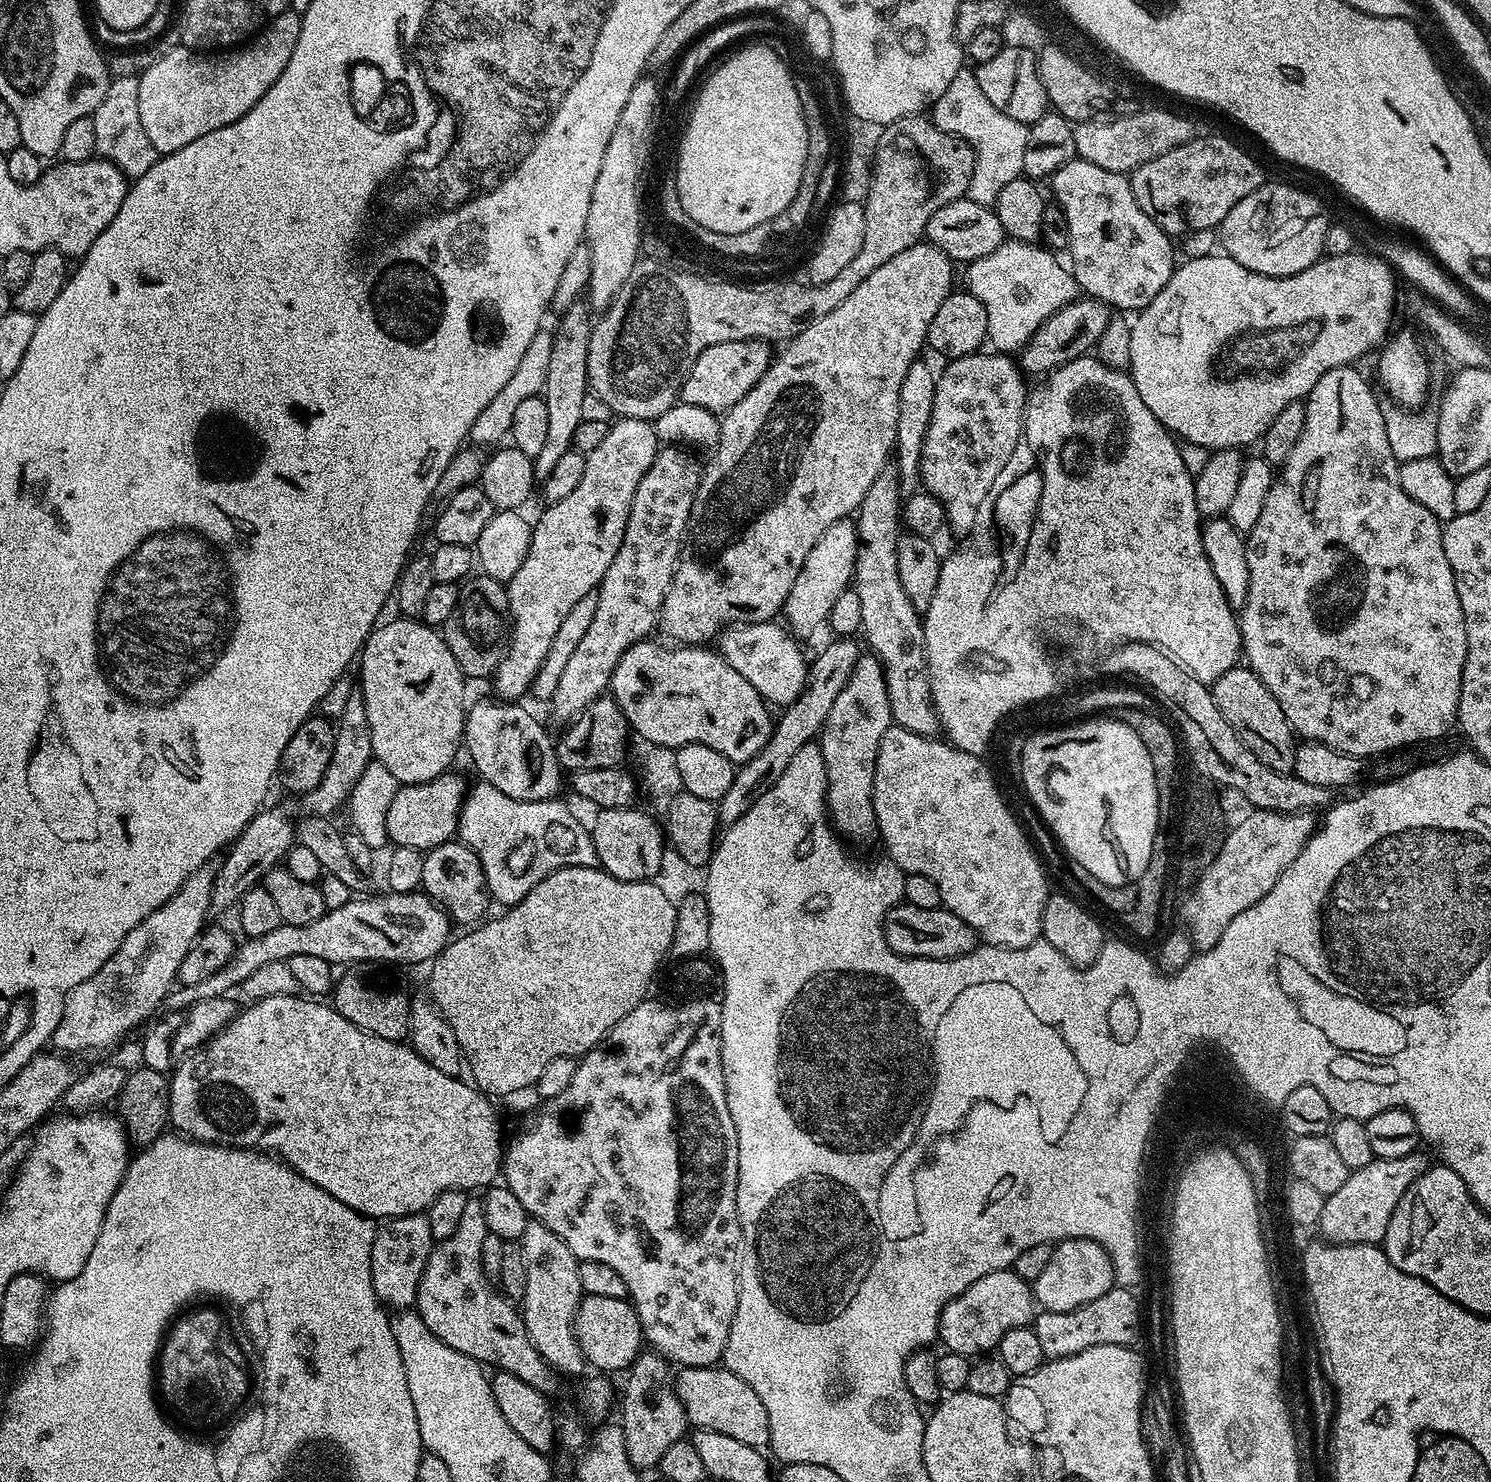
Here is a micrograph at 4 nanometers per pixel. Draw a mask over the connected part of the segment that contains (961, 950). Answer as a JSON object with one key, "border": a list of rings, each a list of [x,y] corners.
{"border":[[[907,902],[893,903],[884,913],[884,937],[899,956],[916,956],[919,960],[953,960],[978,946],[975,930],[949,908],[923,908]]]}

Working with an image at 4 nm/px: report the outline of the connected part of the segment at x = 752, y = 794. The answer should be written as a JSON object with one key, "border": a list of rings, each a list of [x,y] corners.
{"border":[[[836,638],[833,644],[828,644],[816,656],[816,661],[811,661],[806,672],[806,683],[798,699],[792,701],[783,709],[784,712],[775,721],[772,737],[750,758],[745,764],[739,765],[734,774],[734,782],[730,782],[730,790],[718,802],[718,820],[721,825],[727,826],[738,822],[746,810],[760,797],[763,792],[770,790],[774,782],[786,770],[786,766],[802,750],[806,743],[815,741],[820,735],[821,728],[826,722],[826,714],[830,714],[830,706],[834,706],[834,698],[842,692],[842,686],[848,681],[848,676],[859,662],[862,649],[852,638]]]}

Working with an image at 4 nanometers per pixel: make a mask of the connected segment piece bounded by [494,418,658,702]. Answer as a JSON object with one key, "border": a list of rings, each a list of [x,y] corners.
{"border":[[[617,419],[609,427],[606,438],[592,452],[585,455],[586,470],[582,470],[582,482],[578,482],[578,487],[566,498],[562,498],[562,502],[547,505],[540,521],[531,525],[532,537],[525,560],[512,580],[506,584],[510,639],[507,641],[504,657],[494,673],[497,692],[495,695],[501,701],[515,701],[523,692],[527,693],[531,689],[534,678],[546,658],[546,650],[550,650],[550,642],[554,642],[554,634],[558,634],[558,626],[562,626],[562,618],[566,618],[566,614],[570,614],[573,606],[582,602],[586,594],[599,589],[606,570],[610,570],[610,562],[614,562],[614,554],[618,554],[618,546],[622,546],[638,482],[642,482],[646,470],[650,470],[657,451],[656,430],[649,421]]]}

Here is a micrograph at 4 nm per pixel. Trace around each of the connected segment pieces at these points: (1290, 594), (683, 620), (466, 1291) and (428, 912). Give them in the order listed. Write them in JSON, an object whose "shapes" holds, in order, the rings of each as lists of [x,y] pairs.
{"shapes":[[[[1359,367],[1335,368],[1309,390],[1304,409],[1306,426],[1302,426],[1302,438],[1298,438],[1290,458],[1279,469],[1266,494],[1266,506],[1258,522],[1246,534],[1246,566],[1250,566],[1250,586],[1246,602],[1239,609],[1240,643],[1242,656],[1247,667],[1266,682],[1270,694],[1278,698],[1282,714],[1290,722],[1297,737],[1308,742],[1324,744],[1335,752],[1344,752],[1347,756],[1380,756],[1383,752],[1392,752],[1395,748],[1404,748],[1407,744],[1420,744],[1423,740],[1436,740],[1447,734],[1456,724],[1458,694],[1462,686],[1462,670],[1468,653],[1466,642],[1466,622],[1462,614],[1462,602],[1450,570],[1450,561],[1442,546],[1444,530],[1442,522],[1426,510],[1406,490],[1402,490],[1400,464],[1390,450],[1386,438],[1386,422],[1381,401],[1376,401],[1368,380],[1359,372]]],[[[921,242],[910,246],[906,250],[902,250],[902,254],[897,254],[895,258],[890,258],[890,262],[886,262],[886,266],[878,266],[878,270],[874,270],[874,274],[870,274],[870,278],[866,278],[866,282],[862,282],[862,286],[858,286],[858,290],[854,290],[854,294],[850,294],[850,298],[846,298],[846,302],[842,302],[842,306],[834,306],[834,310],[830,310],[830,314],[826,314],[822,318],[818,318],[812,324],[805,324],[801,332],[797,336],[793,336],[791,340],[783,345],[784,353],[777,355],[773,359],[772,365],[766,370],[766,374],[762,374],[762,378],[754,386],[754,390],[750,390],[750,394],[746,394],[746,398],[742,398],[742,402],[738,402],[726,413],[723,413],[720,420],[720,443],[716,445],[712,456],[702,468],[701,491],[697,492],[694,498],[694,506],[692,507],[692,517],[688,519],[688,530],[686,533],[686,547],[683,549],[680,557],[680,563],[677,565],[676,573],[672,579],[670,590],[666,594],[664,604],[660,608],[660,617],[658,619],[658,628],[665,632],[668,636],[673,636],[673,641],[679,642],[684,646],[700,646],[705,642],[712,642],[719,637],[722,629],[729,624],[753,624],[758,619],[758,612],[752,608],[765,608],[768,612],[779,613],[784,607],[786,598],[790,594],[790,586],[794,586],[794,578],[798,578],[798,574],[802,570],[802,566],[806,562],[806,554],[810,554],[810,550],[814,550],[814,542],[818,542],[818,538],[822,538],[822,534],[826,530],[826,526],[834,526],[834,522],[851,517],[853,513],[859,509],[862,498],[866,498],[866,490],[870,490],[870,482],[874,482],[874,478],[878,478],[881,469],[886,466],[889,458],[893,455],[896,447],[896,427],[898,426],[898,393],[902,391],[902,378],[906,378],[906,370],[910,370],[913,360],[921,355],[920,347],[925,347],[928,338],[928,327],[930,322],[934,322],[934,314],[938,314],[942,302],[946,302],[946,298],[954,291],[952,284],[952,268],[954,261],[943,252],[938,246]]],[[[469,1198],[466,1202],[466,1211],[462,1213],[462,1222],[458,1224],[458,1230],[454,1230],[450,1238],[439,1241],[428,1255],[426,1270],[418,1282],[414,1310],[420,1315],[422,1322],[426,1322],[430,1334],[442,1338],[446,1346],[454,1346],[454,1350],[474,1358],[489,1369],[509,1372],[522,1378],[522,1382],[526,1382],[526,1386],[534,1386],[534,1390],[552,1394],[556,1388],[557,1373],[542,1358],[542,1354],[538,1354],[534,1342],[530,1342],[530,1334],[526,1334],[524,1317],[518,1311],[517,1305],[509,1302],[497,1291],[488,1273],[484,1271],[482,1248],[488,1235],[490,1233],[484,1217],[483,1199]]],[[[423,891],[389,892],[384,896],[364,896],[353,898],[346,906],[329,908],[314,922],[306,926],[290,926],[281,922],[261,936],[250,936],[241,939],[236,945],[236,952],[222,966],[210,974],[210,978],[202,978],[197,984],[185,984],[173,987],[164,999],[163,1007],[168,1010],[189,1008],[195,1000],[228,996],[231,988],[239,989],[250,974],[258,970],[258,966],[266,966],[266,962],[282,962],[294,954],[314,954],[318,958],[326,958],[333,966],[348,964],[351,960],[381,960],[384,964],[424,964],[436,959],[440,951],[448,945],[450,933],[448,924],[450,917],[431,896]]]]}

